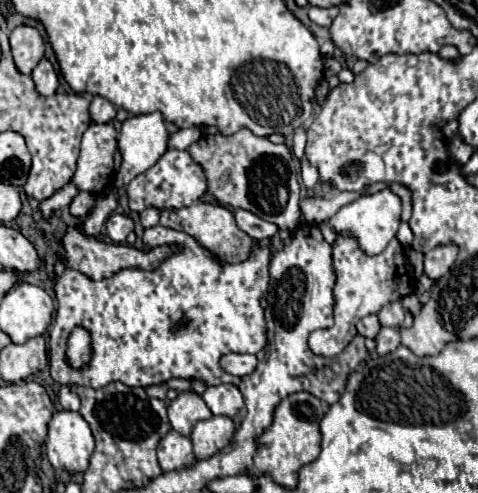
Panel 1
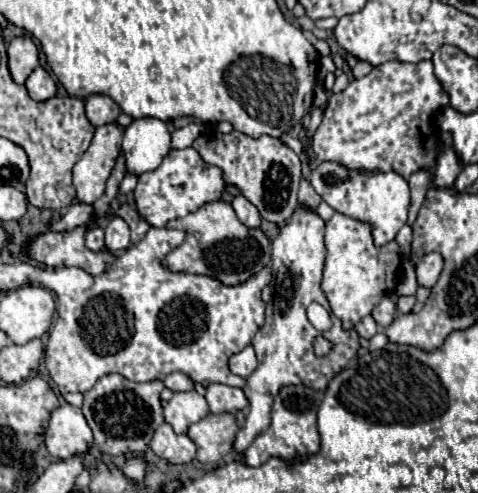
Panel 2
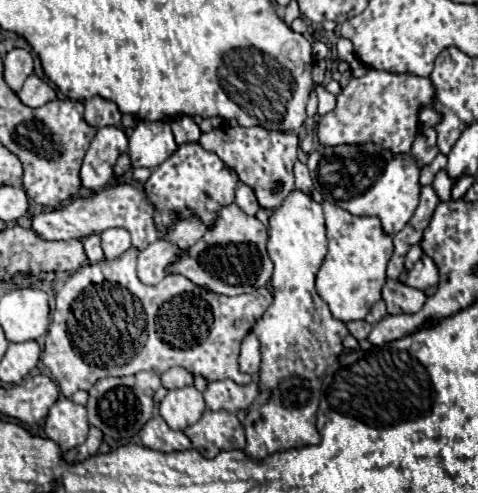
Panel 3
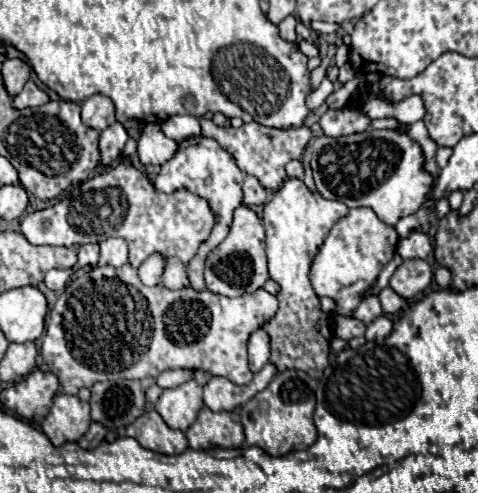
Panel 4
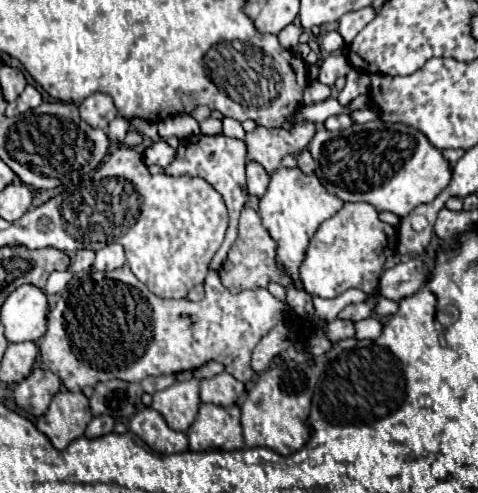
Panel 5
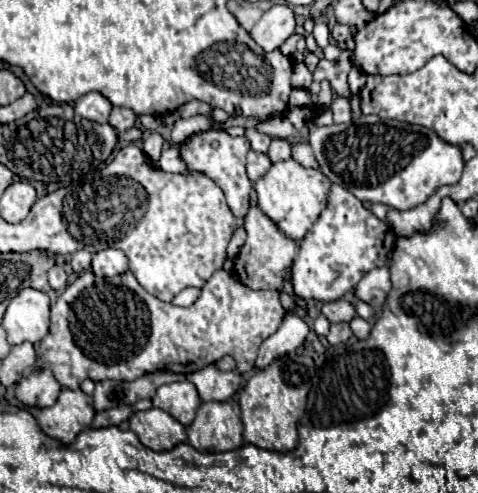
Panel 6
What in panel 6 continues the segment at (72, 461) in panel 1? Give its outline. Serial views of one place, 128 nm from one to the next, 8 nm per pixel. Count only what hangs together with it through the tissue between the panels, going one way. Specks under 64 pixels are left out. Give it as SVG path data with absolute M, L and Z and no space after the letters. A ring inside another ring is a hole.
M62 388L56 404L40 408L36 420L48 436L60 440L62 444L72 444L76 436L92 424L94 414L92 396L82 390Z

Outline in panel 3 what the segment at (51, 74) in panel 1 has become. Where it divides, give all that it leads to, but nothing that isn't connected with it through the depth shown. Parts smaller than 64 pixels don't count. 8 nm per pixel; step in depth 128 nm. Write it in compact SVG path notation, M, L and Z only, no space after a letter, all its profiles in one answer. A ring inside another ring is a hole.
M32 74L32 76L28 76L28 80L24 82L22 90L18 92L18 98L26 106L36 108L36 106L44 106L46 102L54 100L56 98L56 92L54 92L54 88L48 82L44 82L36 74Z

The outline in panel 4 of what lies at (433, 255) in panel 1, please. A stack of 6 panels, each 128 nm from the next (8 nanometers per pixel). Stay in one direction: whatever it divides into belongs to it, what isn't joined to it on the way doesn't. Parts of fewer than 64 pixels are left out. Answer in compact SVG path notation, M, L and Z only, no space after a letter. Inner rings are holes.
M404 260L394 272L390 288L402 298L410 300L422 294L430 282L432 282L432 268L426 260Z

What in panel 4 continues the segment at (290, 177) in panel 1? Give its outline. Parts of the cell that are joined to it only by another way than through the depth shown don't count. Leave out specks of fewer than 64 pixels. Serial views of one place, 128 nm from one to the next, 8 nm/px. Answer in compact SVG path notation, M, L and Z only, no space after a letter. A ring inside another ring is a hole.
M200 118L200 126L202 126L202 134L208 138L214 138L228 154L232 154L238 168L244 174L256 176L256 180L260 180L260 186L268 194L276 194L280 190L280 184L284 184L284 180L288 178L284 166L290 160L302 156L304 148L308 146L308 140L312 136L310 128L306 128L306 126L278 130L278 128L266 128L262 124L256 124L256 122L248 122L248 124L242 124L240 128L232 128L232 126L222 128L206 118Z

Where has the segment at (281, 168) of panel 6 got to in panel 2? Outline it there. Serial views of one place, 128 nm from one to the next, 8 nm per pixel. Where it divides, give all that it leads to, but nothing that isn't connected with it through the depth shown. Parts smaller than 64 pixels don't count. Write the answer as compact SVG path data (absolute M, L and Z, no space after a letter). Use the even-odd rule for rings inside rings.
M298 206L294 212L290 224L280 228L278 238L272 242L272 316L268 316L268 322L260 328L260 332L254 338L254 350L258 356L258 368L252 372L252 376L246 378L244 394L250 402L250 414L246 416L244 426L238 430L236 440L232 444L234 452L244 454L248 444L260 434L266 432L270 424L270 408L276 392L282 386L292 384L304 384L312 390L324 392L328 386L328 380L336 376L344 366L346 358L350 354L356 354L356 332L344 330L340 320L332 316L332 328L326 332L330 340L334 340L334 352L328 354L328 358L314 356L312 340L320 334L306 318L306 308L312 302L320 302L322 306L328 306L328 300L320 288L322 282L322 270L326 260L326 246L324 246L324 220L304 208Z

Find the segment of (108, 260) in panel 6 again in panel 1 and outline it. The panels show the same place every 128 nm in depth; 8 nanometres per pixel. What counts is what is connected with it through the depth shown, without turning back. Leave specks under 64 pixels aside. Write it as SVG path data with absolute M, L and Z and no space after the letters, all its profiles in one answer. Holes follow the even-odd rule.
M112 214L106 220L106 234L112 238L112 242L116 244L124 244L126 236L134 230L134 222L130 216L124 214Z

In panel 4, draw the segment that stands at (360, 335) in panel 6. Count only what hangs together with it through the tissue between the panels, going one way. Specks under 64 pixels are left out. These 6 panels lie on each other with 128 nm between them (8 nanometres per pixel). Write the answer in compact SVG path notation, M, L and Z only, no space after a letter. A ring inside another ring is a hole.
M380 316L372 324L368 324L366 340L380 342L380 340L384 340L384 336L388 336L388 332L392 332L392 320L388 316Z

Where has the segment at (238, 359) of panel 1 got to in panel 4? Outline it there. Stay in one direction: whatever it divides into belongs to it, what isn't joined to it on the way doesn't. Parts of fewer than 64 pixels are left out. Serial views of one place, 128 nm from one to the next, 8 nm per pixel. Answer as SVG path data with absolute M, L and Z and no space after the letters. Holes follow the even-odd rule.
M260 328L250 334L248 338L248 364L252 372L258 372L270 358L270 338Z

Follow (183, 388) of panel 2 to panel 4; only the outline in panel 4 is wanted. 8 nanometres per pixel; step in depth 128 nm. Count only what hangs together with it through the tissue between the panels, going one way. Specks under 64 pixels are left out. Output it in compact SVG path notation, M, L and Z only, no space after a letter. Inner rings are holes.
M176 368L176 370L168 370L168 372L162 372L156 380L158 380L158 386L160 388L176 388L188 380L194 378L194 372L192 370L184 370L184 368Z

